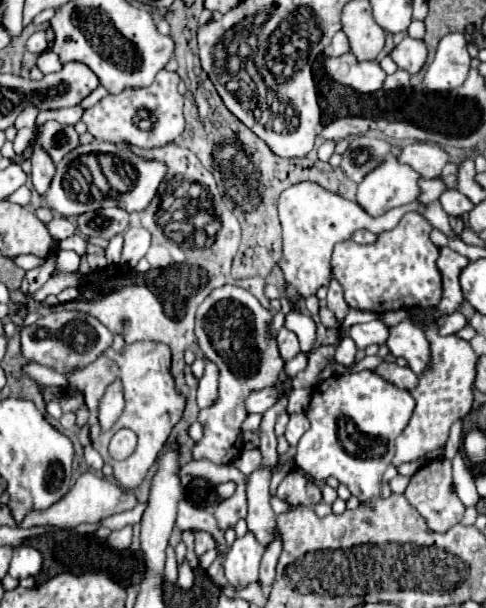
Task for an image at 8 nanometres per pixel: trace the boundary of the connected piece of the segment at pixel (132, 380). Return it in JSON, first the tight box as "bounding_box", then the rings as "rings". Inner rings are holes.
{"bounding_box":[69,342,185,488],"rings":[[[135,342],[131,346],[123,348],[121,352],[115,350],[107,350],[97,362],[85,366],[85,370],[77,370],[77,374],[69,374],[69,390],[81,390],[85,394],[85,404],[89,406],[91,418],[91,442],[95,446],[95,450],[103,456],[103,460],[107,464],[113,466],[113,474],[117,478],[117,482],[125,488],[137,488],[141,484],[141,480],[145,478],[147,470],[153,466],[153,462],[157,460],[159,452],[163,450],[173,426],[181,420],[183,416],[183,408],[185,408],[185,398],[175,390],[175,382],[173,376],[169,374],[169,364],[171,364],[171,352],[169,348],[165,348],[163,344],[157,342]],[[119,378],[123,382],[123,394],[125,394],[125,410],[119,416],[119,420],[115,422],[115,426],[105,432],[99,426],[99,404],[101,398],[107,390],[107,386]],[[121,428],[131,428],[139,442],[135,452],[127,458],[127,460],[113,460],[109,456],[109,440],[111,436],[121,430]]]}

